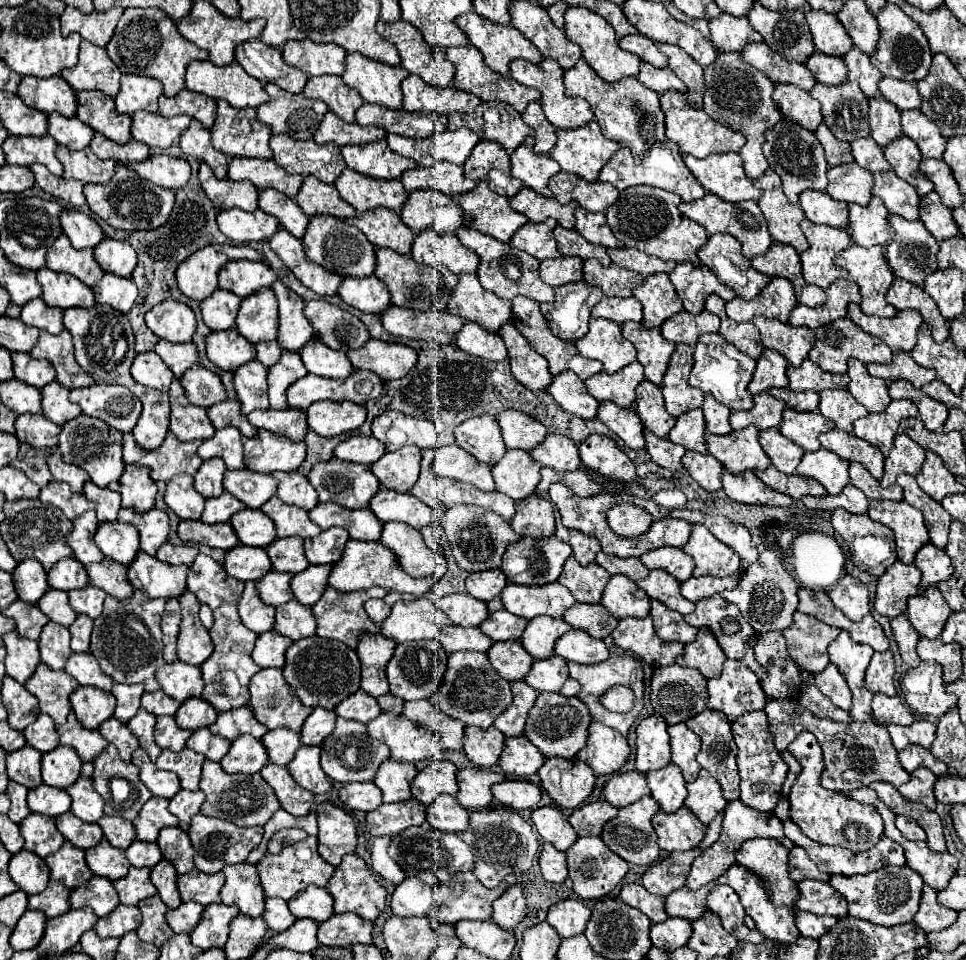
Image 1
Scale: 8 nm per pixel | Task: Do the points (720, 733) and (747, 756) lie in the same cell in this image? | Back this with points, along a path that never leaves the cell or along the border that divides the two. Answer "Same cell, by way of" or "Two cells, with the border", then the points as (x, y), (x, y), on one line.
Two cells, with the border (732, 723), (733, 738), (738, 750), (737, 768), (740, 778), (740, 799)

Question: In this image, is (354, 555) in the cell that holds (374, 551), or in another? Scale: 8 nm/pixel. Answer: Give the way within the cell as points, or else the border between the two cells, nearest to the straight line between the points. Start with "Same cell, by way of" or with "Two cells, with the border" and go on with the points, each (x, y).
Same cell, by way of (362, 548)

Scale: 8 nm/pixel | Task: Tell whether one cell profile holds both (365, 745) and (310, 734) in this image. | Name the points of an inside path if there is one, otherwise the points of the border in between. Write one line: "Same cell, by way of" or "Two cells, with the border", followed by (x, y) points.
Two cells, with the border (320, 746), (323, 743), (323, 740), (326, 740), (327, 736), (330, 736), (333, 733), (333, 730), (335, 730), (336, 719), (338, 717)

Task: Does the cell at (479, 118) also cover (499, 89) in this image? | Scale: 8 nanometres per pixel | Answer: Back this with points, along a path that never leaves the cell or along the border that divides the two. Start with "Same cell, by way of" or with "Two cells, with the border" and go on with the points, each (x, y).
Two cells, with the border (482, 101), (499, 101), (500, 103), (509, 104), (509, 106), (512, 106), (517, 112), (521, 113)

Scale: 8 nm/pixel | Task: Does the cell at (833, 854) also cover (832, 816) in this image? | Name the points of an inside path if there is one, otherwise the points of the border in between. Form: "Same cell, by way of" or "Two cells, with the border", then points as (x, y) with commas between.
Two cells, with the border (793, 820), (808, 839), (814, 840), (819, 844), (839, 844), (841, 848), (848, 848), (852, 851), (865, 851), (873, 846)

